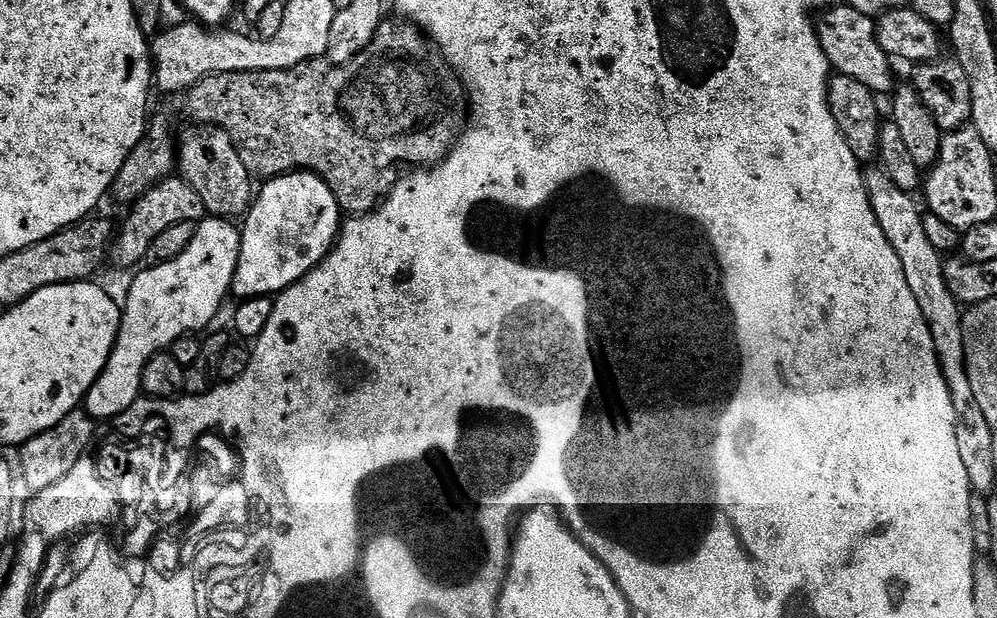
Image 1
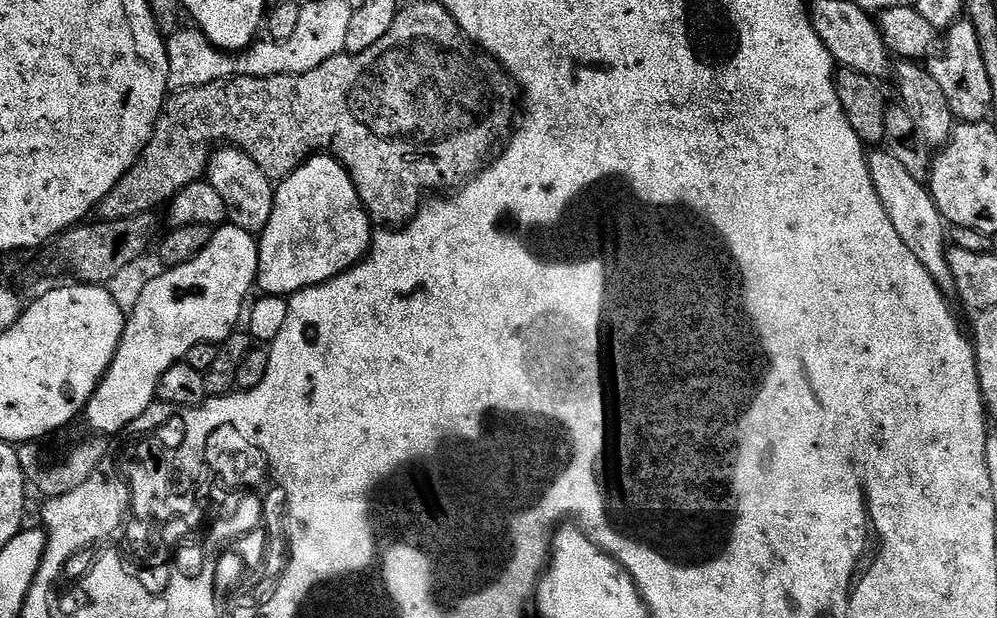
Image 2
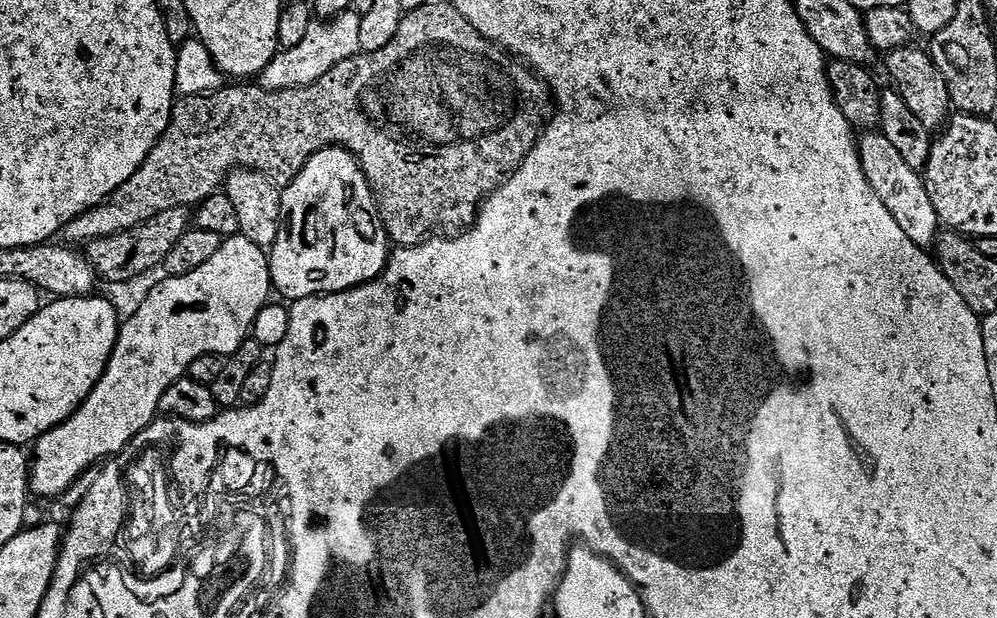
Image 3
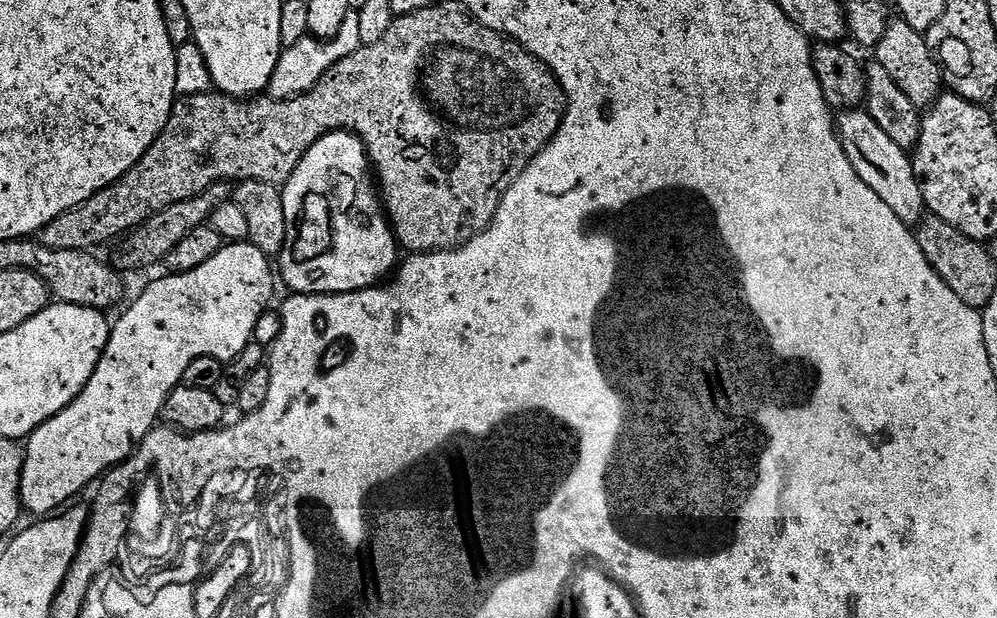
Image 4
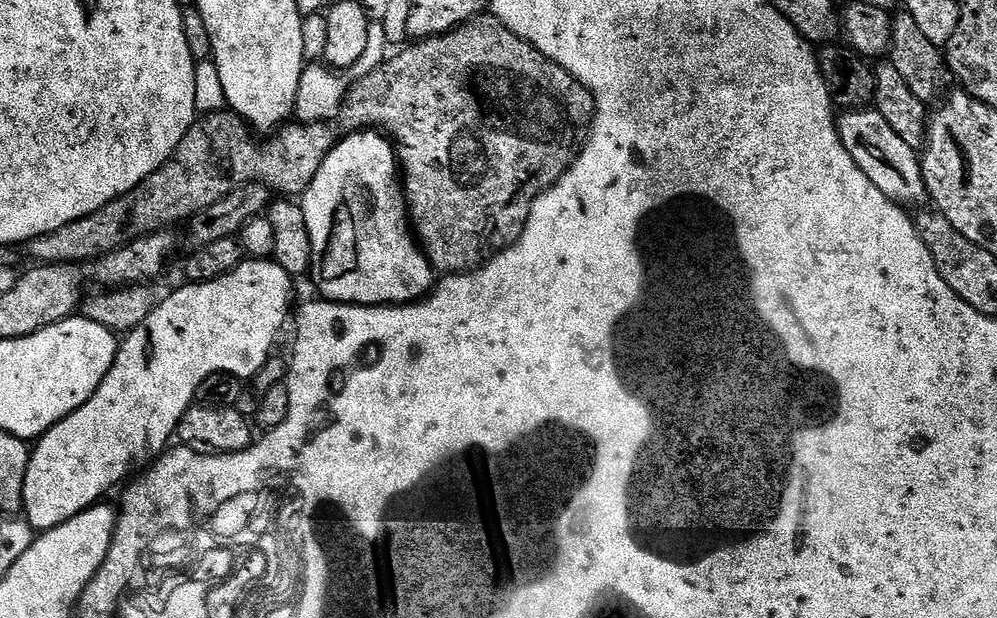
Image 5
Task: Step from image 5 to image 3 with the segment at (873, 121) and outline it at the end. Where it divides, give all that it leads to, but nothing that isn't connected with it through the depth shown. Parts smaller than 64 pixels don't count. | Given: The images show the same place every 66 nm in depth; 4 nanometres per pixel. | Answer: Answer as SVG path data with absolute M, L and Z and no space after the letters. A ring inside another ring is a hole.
M879 130L868 132L864 137L859 137L858 151L862 170L866 174L866 182L870 182L874 194L882 198L882 206L886 206L890 214L894 214L894 222L898 222L898 226L902 226L902 230L906 230L912 236L935 235L941 223L936 218L934 202L930 202L924 177L917 169L907 164L902 154L898 154L898 149L890 143L890 138L886 138Z

